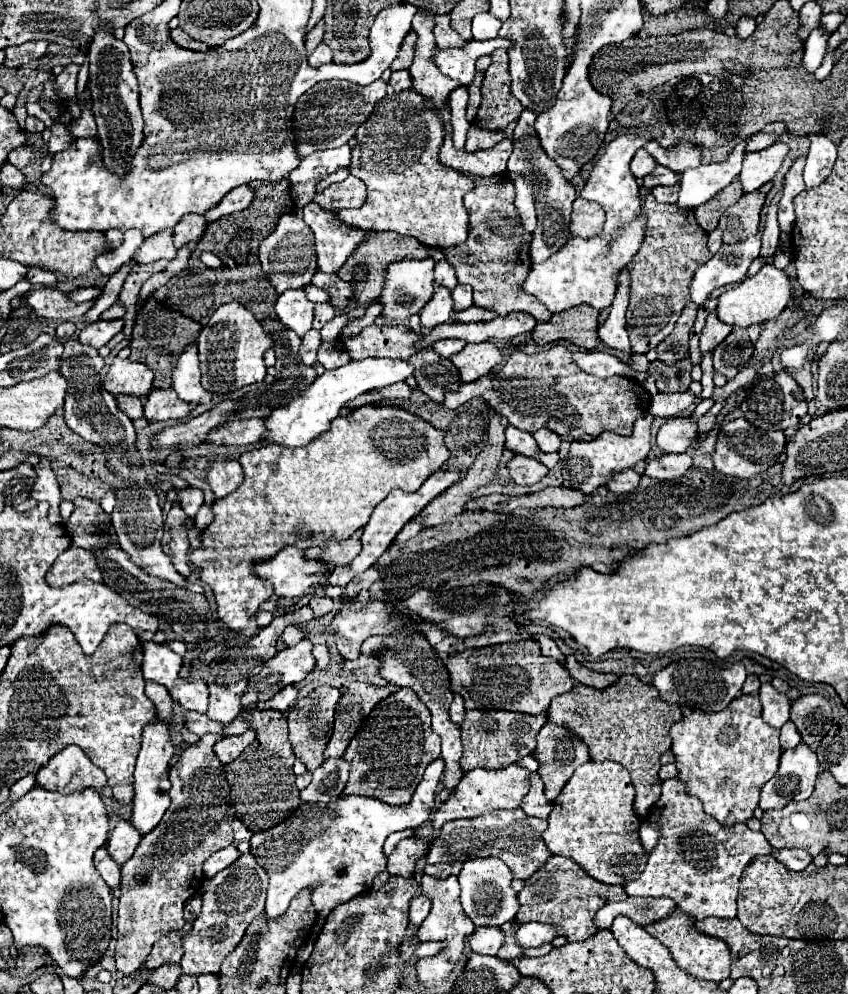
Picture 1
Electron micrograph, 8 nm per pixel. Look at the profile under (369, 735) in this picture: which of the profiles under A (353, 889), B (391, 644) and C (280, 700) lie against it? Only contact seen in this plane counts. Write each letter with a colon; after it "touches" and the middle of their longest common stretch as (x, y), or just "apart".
A: touches (389, 803)
B: touches (429, 712)
C: apart

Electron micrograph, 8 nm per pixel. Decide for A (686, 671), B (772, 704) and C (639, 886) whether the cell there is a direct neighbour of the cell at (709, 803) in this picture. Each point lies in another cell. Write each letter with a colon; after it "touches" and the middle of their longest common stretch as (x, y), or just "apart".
A: touches (717, 710)
B: touches (762, 716)
C: touches (704, 808)

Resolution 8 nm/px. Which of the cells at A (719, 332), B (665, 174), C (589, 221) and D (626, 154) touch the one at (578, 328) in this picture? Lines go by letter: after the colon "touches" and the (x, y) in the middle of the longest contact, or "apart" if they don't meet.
A: apart
B: apart
C: apart
D: touches (578, 306)

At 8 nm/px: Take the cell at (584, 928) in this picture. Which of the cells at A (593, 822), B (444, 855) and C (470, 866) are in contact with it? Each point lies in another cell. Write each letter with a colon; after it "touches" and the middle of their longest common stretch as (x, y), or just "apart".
A: touches (586, 871)
B: touches (540, 868)
C: touches (519, 905)

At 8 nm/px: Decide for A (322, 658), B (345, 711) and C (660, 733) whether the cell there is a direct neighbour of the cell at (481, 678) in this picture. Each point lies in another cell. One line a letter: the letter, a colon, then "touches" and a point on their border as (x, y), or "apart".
A: apart
B: apart
C: touches (559, 695)

